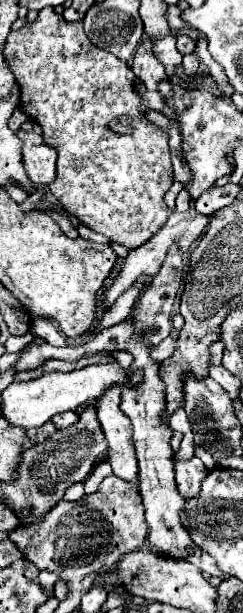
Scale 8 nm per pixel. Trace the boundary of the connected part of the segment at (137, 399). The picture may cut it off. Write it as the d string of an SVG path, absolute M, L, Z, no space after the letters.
M124 320L124 322L120 322L120 324L112 326L112 328L106 328L106 330L98 332L88 344L82 344L82 346L64 346L64 348L56 348L56 346L50 346L50 344L28 346L26 350L22 350L22 356L16 362L16 368L18 370L32 370L42 360L48 360L48 358L76 362L80 358L80 354L84 354L84 352L100 352L100 350L128 350L134 356L132 368L138 366L138 368L144 370L144 382L142 384L138 384L136 388L124 388L122 390L120 408L130 418L132 430L134 430L138 472L140 472L138 486L140 486L140 494L142 494L142 500L144 500L144 506L146 506L146 524L148 524L150 548L156 554L164 556L164 558L188 560L188 562L198 564L200 570L204 570L204 572L218 572L214 560L204 550L192 546L192 538L190 538L188 530L184 528L184 524L180 520L180 512L184 512L184 498L178 494L176 480L174 480L174 466L172 466L174 452L170 448L172 432L162 420L164 410L166 410L164 382L160 380L160 366L150 358L152 346L148 342L144 342L144 338L140 338L140 334L134 334L132 320Z

